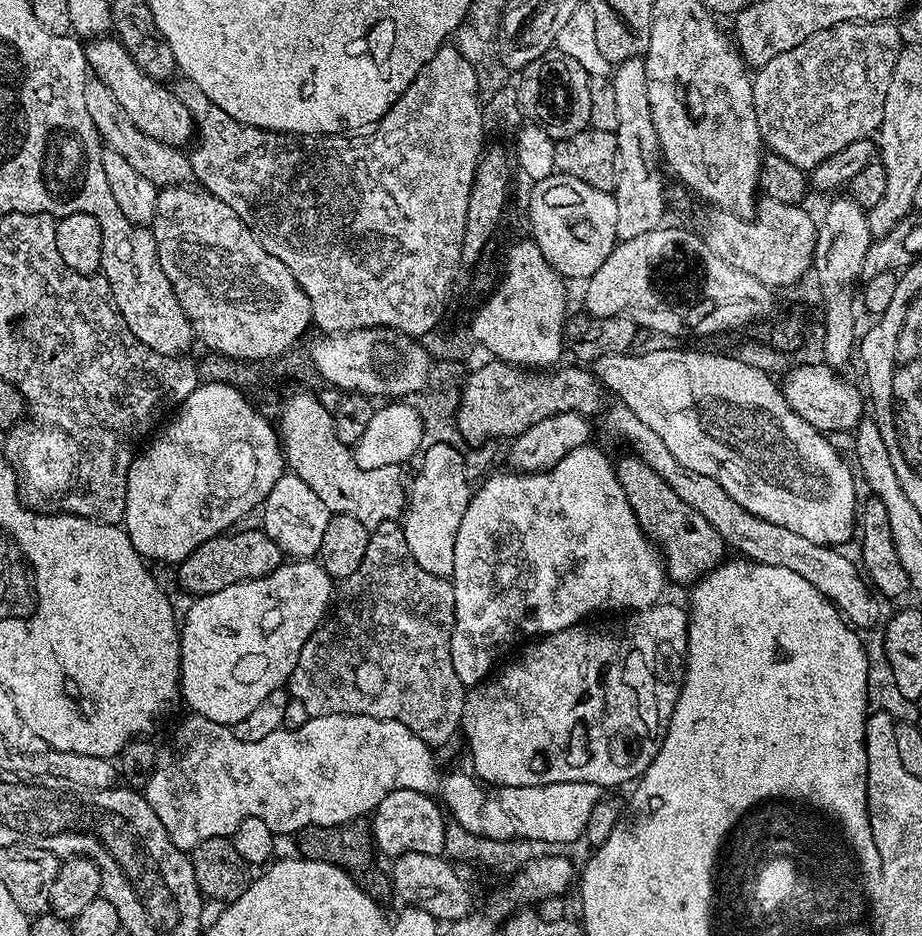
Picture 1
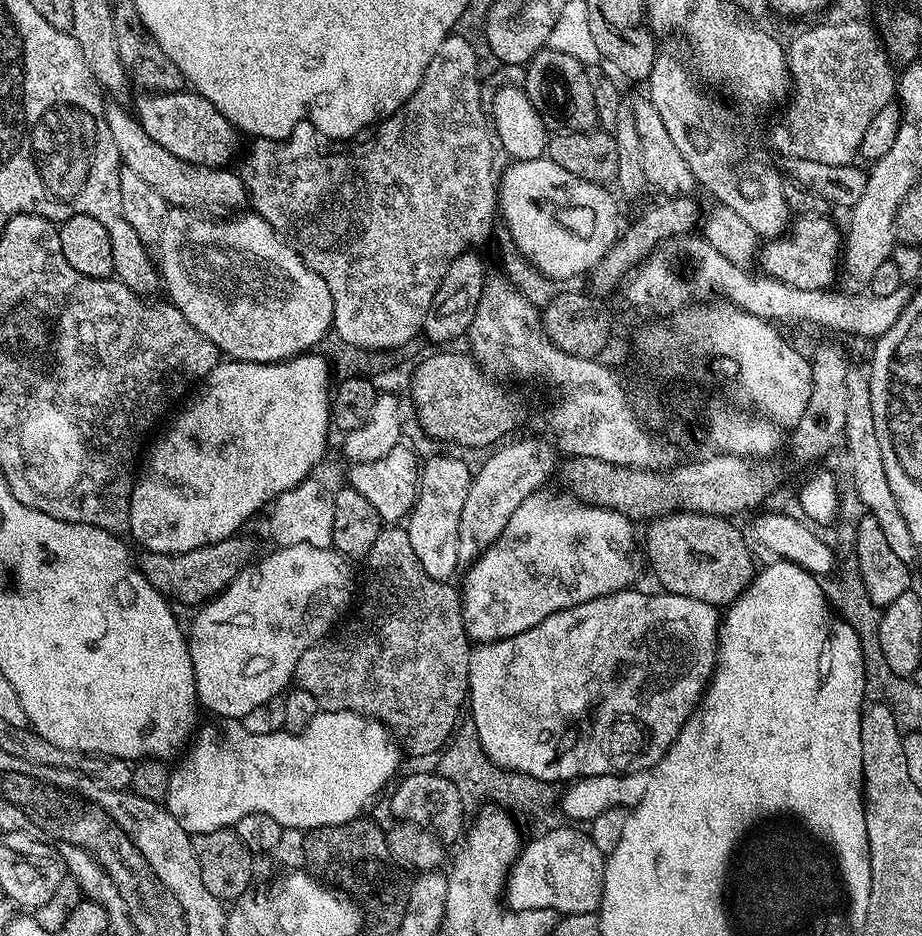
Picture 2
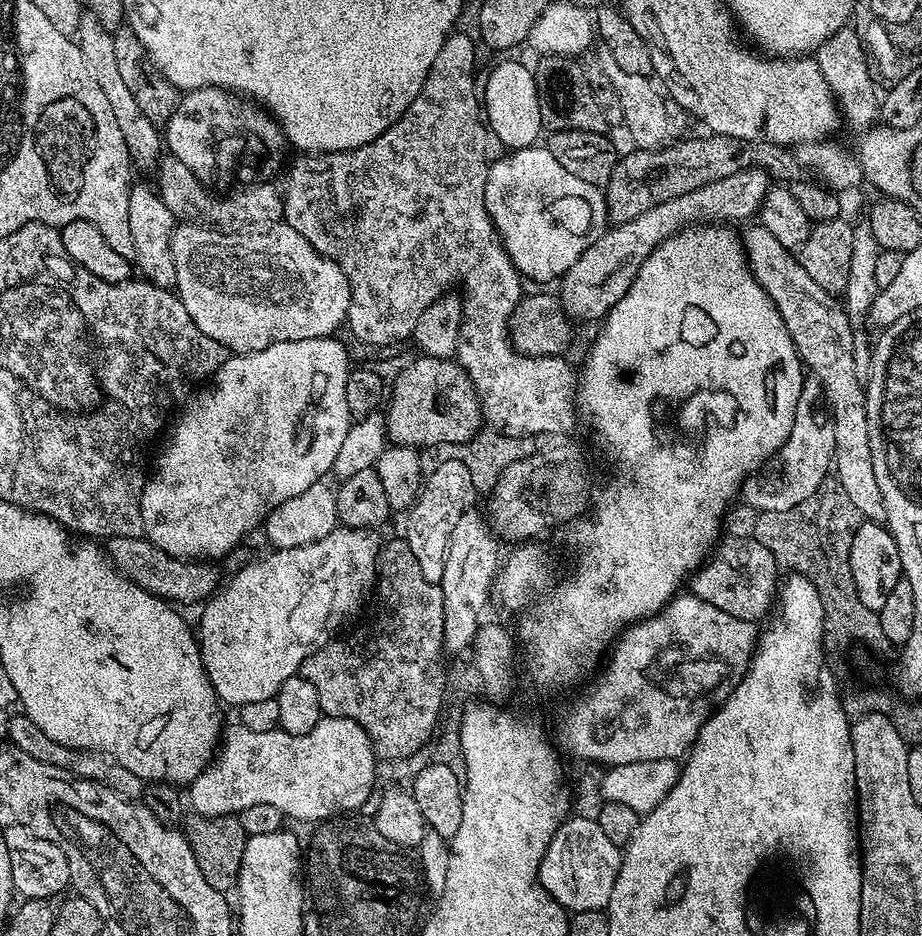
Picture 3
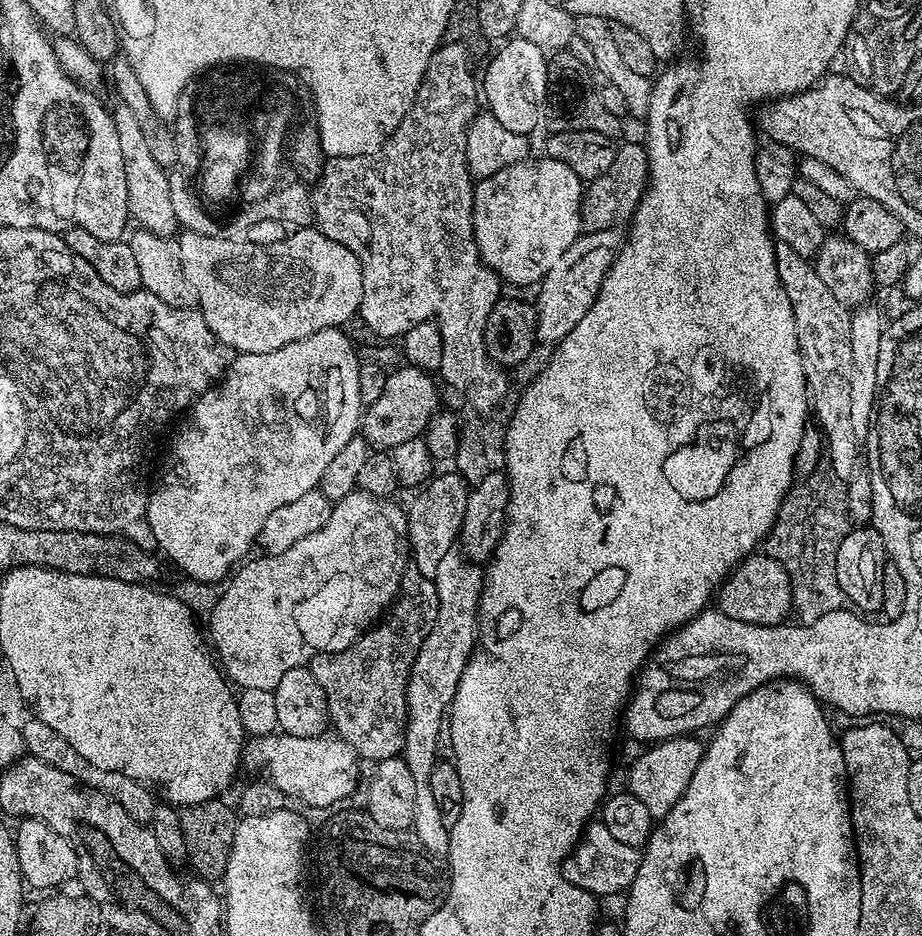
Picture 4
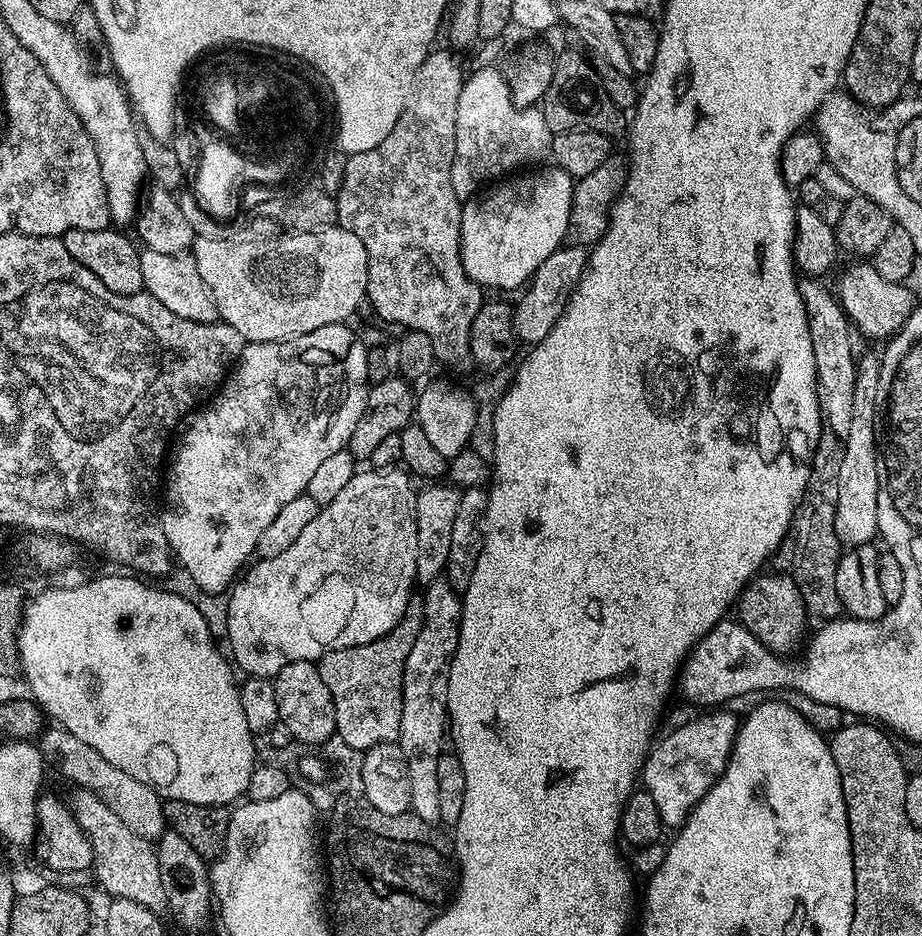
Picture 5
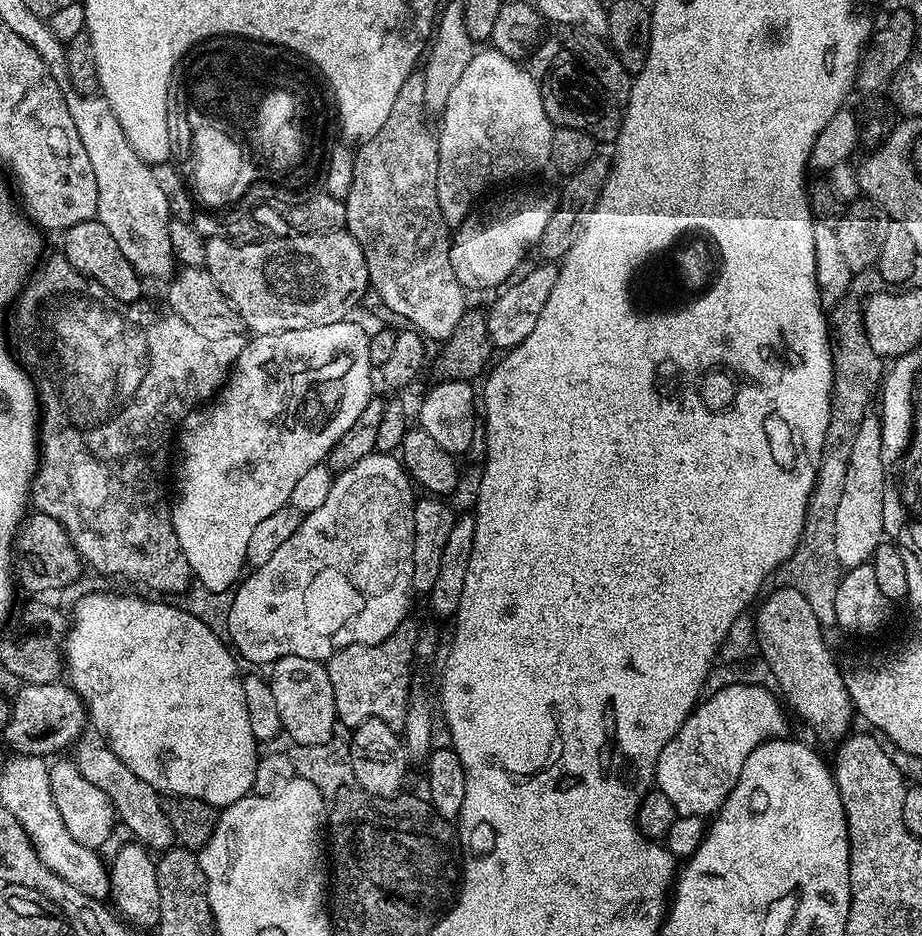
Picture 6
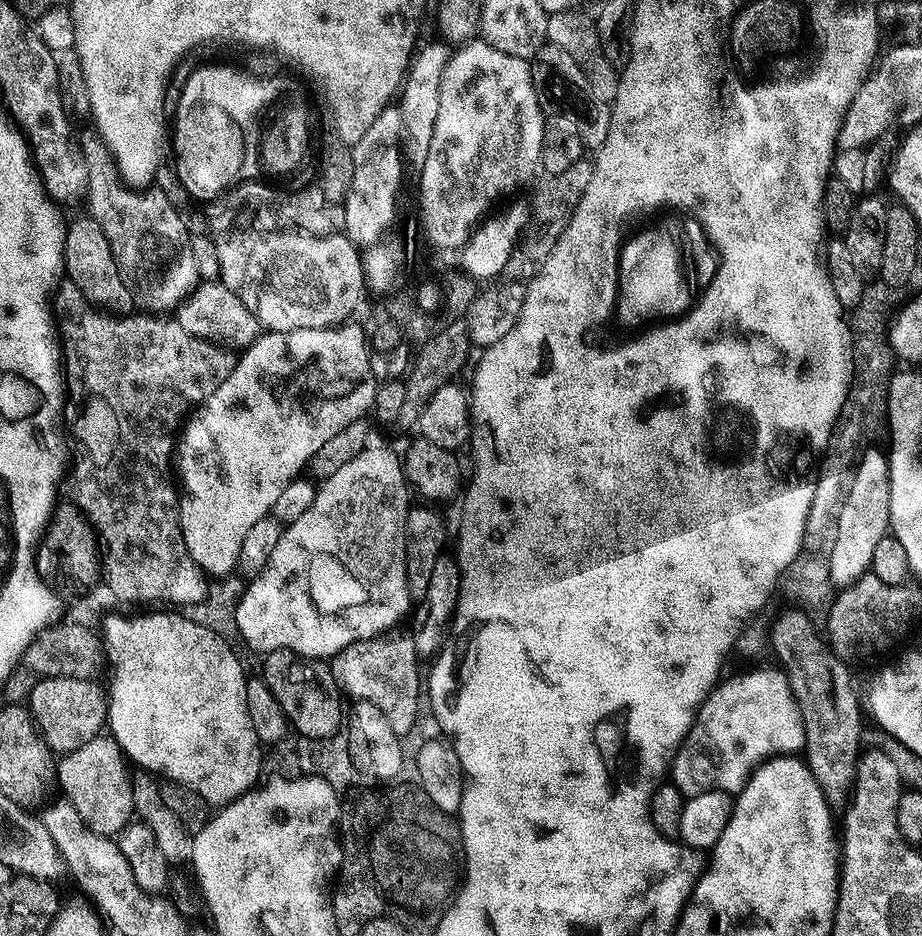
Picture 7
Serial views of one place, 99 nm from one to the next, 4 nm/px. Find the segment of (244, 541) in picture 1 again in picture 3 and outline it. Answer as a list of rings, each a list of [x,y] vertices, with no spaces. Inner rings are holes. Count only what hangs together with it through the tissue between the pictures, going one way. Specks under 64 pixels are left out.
[[[109,536],[106,540],[106,555],[109,564],[115,566],[118,574],[134,582],[134,586],[146,590],[151,596],[157,596],[159,600],[167,600],[173,606],[203,605],[217,591],[221,583],[215,563],[180,560],[177,556],[166,554],[166,550],[151,544],[144,536],[134,538]]]

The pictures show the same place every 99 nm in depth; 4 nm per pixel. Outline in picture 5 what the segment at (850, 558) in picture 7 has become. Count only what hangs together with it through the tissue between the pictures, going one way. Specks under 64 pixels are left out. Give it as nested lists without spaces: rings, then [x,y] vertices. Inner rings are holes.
[[[868,352],[856,361],[854,378],[854,415],[850,430],[842,437],[844,457],[842,471],[838,473],[838,510],[834,530],[841,545],[870,544],[878,536],[878,462],[876,461],[876,425],[878,423],[878,382],[880,356]]]

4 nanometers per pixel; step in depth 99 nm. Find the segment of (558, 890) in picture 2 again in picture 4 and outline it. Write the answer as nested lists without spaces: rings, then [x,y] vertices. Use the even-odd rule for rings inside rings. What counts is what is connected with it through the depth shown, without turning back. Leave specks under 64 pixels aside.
[[[594,820],[585,828],[571,855],[561,864],[561,872],[572,885],[583,892],[600,898],[618,893],[621,895],[637,877],[642,856],[641,849],[625,845],[618,838],[612,837],[604,823]]]

